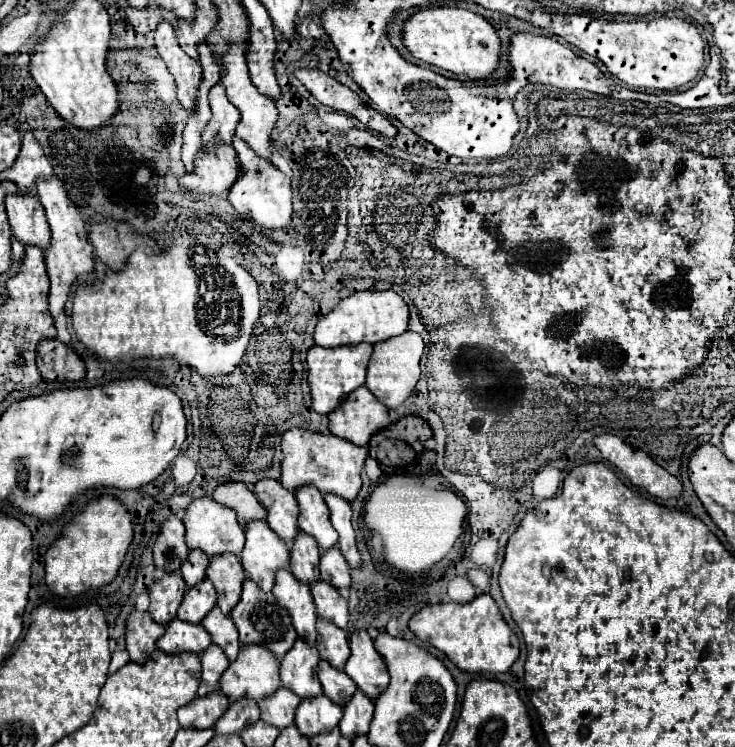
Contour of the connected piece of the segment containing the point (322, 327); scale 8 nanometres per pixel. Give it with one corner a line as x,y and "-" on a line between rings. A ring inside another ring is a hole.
393,290
355,292
353,296
341,300
327,316
323,316
317,322
315,344
323,348
335,348
335,346
359,344
359,342
377,344
403,334
407,330
407,322
409,322
409,308
397,292

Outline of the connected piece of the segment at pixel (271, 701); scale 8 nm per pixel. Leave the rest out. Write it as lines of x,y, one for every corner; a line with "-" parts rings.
279,686
279,692
267,696
265,700
259,700
261,708
261,720
267,724
281,728
287,728
295,720
295,708
299,706
301,698
295,698
291,690
283,690

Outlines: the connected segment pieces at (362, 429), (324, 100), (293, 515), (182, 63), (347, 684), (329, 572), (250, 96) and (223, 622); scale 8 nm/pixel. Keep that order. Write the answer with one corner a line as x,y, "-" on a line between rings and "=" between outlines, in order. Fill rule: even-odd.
367,386
351,392
339,408
329,414
329,432
357,446
367,446
371,436
391,424
389,410
=
299,68
295,70
295,78
323,104
329,106
337,112
343,112
347,116
357,118
361,124
365,124
367,128
395,138
397,136
397,128
387,120
385,114
377,112
375,108
371,108
369,104
361,102
361,98
349,90
347,86
343,86
341,82
337,82
335,78
327,76
321,70
309,70
309,68
=
271,478
259,480
251,490
267,510
269,528
277,532
277,536
283,538
287,546
291,546
293,538
299,532
299,526
297,526
299,506
295,496
289,490
283,490
283,486
279,486
279,482
=
161,22
155,30
155,46
165,60
169,72
177,84
177,98
187,108
187,112
195,110
195,96
201,84
201,66
197,60
189,58
175,40
175,30
169,22
=
327,660
319,662
319,680
323,686
323,694
327,694
335,704
345,706
345,702
353,696
355,682
339,668
331,668
331,664
=
339,546
325,550
321,554
321,578
329,584
333,584
335,588
349,588
351,586
351,576
349,576
349,566
343,558
343,554
339,554
=
231,46
223,58
221,58
221,82
227,90
229,100
237,106
237,110
241,112
241,120
237,124
237,136
243,138
259,156
269,158
269,144
271,144
271,130
277,122
277,108
273,104
271,98
259,94
259,90
255,90
249,74
247,74
247,60
245,60
245,52
239,46
=
215,606
215,610
211,610
211,614
207,614
207,618
203,618
201,624
211,634
213,642
217,646
221,646
221,650
233,662
237,658
237,652
239,652
239,632
235,630
235,626
231,622
231,616
223,614

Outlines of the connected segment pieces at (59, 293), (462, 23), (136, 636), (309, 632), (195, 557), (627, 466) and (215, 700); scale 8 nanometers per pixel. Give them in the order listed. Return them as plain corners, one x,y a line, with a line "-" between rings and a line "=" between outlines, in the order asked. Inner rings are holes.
49,176
49,178
37,178
35,186
37,186
37,196
47,212
47,222
51,226
51,246
45,250
45,266
51,280
49,308
53,318
57,318
59,310
65,308
65,302
67,302
71,286
75,284
75,278
89,276
93,272
93,246
87,240
83,216
79,214
79,208
75,206
75,202
67,198
67,190
63,182
59,182
57,176
=
429,8
419,10
403,28
403,46
417,58
453,74
465,74
469,78
485,78
499,64
499,36
495,28
469,10
461,8
=
133,610
127,618
127,632
125,632
127,652
131,660
137,664
143,664
153,654
155,640
161,638
163,632
165,628
155,624
147,612
=
283,568
275,576
273,594
279,600
279,604
283,604
289,610
297,634
305,638
309,644
313,644
317,636
315,634
317,618
315,618
315,604
309,586
305,582
299,582
289,570
=
191,550
187,556
187,562
183,562
181,566
181,574
187,582
187,586
195,586
205,578
205,570
209,564
209,556
203,554
203,550
=
613,434
595,436
593,444
599,448
601,456
617,466
637,488
663,500
681,496
681,482
665,468
661,468
653,458
649,458
643,450
627,446
621,438
=
215,690
215,694
207,694
207,698
195,698
189,702
189,706
179,708
179,724
183,728
211,728
217,718
227,710
229,698
223,696
221,690

